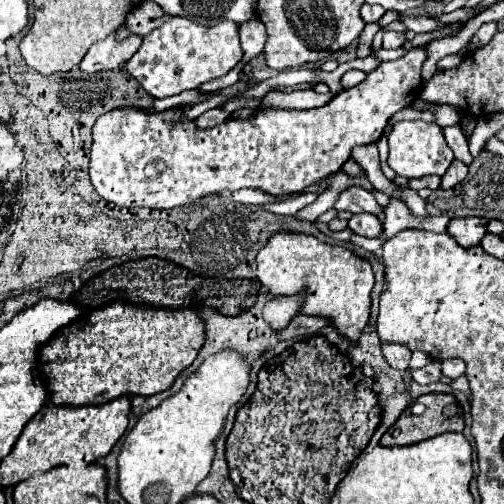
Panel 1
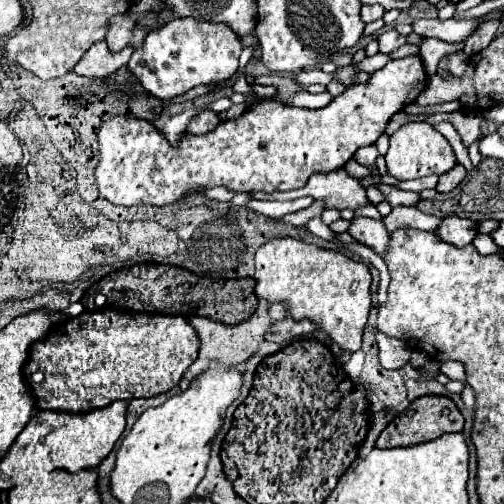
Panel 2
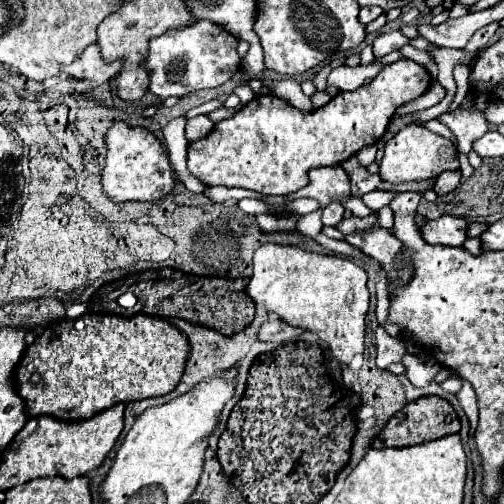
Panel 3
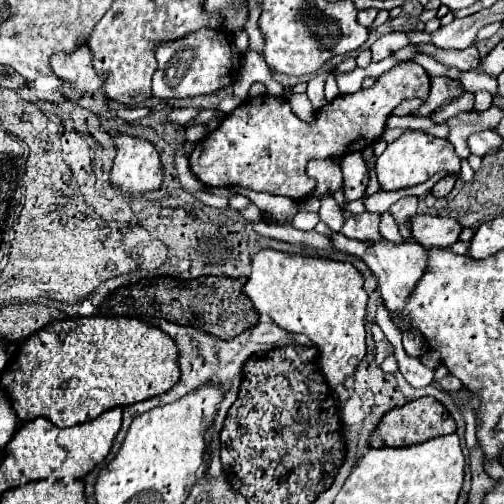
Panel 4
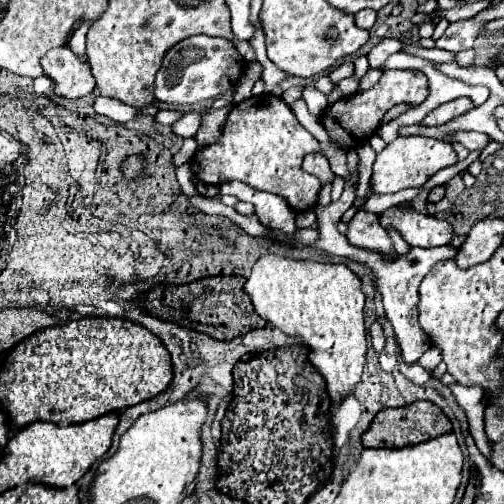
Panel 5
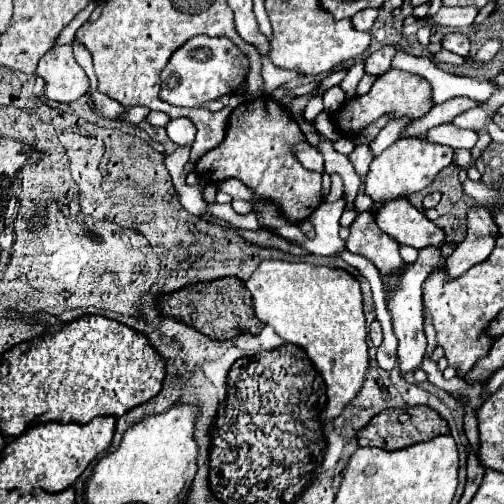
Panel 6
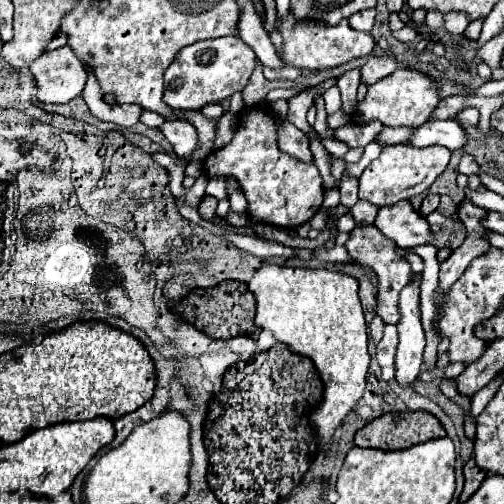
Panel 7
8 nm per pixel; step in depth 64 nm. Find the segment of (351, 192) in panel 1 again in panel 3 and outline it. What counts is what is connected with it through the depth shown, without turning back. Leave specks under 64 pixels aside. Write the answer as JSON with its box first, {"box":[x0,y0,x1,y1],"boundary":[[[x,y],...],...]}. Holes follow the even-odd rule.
{"box":[203,166,350,208],"boundary":[[[322,166],[310,170],[310,182],[300,192],[286,196],[291,201],[294,198],[314,198],[320,202],[320,208],[326,208],[330,202],[340,202],[350,198],[350,176],[342,166]],[[225,186],[206,187],[203,194],[216,203],[223,203],[229,199],[261,199],[263,197],[263,195],[258,192],[242,188],[228,188]]]}

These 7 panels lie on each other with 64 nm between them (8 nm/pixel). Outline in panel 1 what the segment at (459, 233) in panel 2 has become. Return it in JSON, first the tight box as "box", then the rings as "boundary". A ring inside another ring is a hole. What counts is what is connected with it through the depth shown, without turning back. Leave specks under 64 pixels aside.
{"box":[448,218,488,248],"boundary":[[[454,218],[448,224],[448,234],[452,234],[462,248],[478,246],[480,240],[488,234],[486,224],[488,220],[484,218]]]}

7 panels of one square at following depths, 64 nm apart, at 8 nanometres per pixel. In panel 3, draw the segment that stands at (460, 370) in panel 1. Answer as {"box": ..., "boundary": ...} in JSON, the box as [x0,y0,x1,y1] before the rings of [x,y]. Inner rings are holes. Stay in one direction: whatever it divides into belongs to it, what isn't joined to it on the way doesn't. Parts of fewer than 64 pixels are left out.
{"box":[450,369,478,440],"boundary":[[[450,369],[450,373],[462,381],[462,391],[457,393],[457,398],[470,421],[470,439],[473,440],[478,425],[478,404],[476,393],[471,384],[463,379],[455,370]]]}

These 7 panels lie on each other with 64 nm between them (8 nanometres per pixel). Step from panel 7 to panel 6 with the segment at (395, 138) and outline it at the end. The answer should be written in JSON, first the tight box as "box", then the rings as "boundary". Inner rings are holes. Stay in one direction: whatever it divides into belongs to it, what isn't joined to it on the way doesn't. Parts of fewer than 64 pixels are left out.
{"box":[402,98,491,160],"boundary":[[[450,98],[442,104],[436,104],[426,116],[422,116],[420,120],[414,120],[404,132],[402,136],[422,136],[428,128],[434,128],[438,124],[446,124],[446,122],[452,122],[452,118],[456,118],[458,114],[470,110],[470,108],[476,108],[478,102],[470,100],[470,98]],[[481,130],[478,132],[478,142],[476,143],[476,146],[470,150],[470,152],[472,152],[472,158],[474,158],[474,160],[478,160],[478,158],[480,158],[480,154],[482,154],[490,142],[491,137],[486,131]]]}

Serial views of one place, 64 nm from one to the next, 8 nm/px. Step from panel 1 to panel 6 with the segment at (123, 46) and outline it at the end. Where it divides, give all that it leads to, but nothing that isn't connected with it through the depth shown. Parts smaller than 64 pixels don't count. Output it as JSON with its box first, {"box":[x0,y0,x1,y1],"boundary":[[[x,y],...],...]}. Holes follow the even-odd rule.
{"box":[38,46,90,102],"boundary":[[[54,46],[38,62],[38,76],[46,80],[46,98],[72,102],[90,90],[90,80],[72,56],[72,46]]]}

